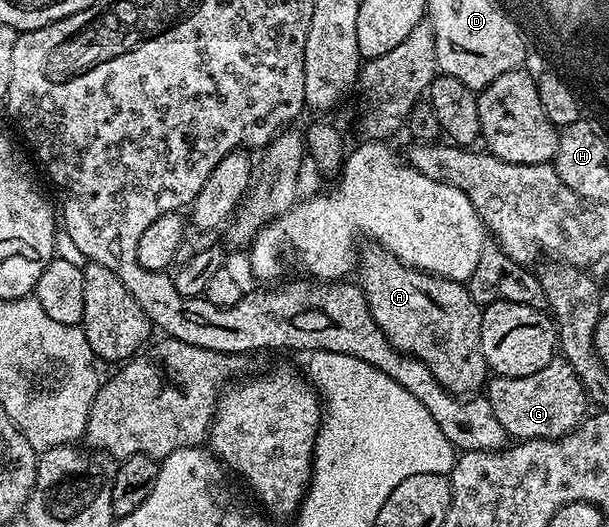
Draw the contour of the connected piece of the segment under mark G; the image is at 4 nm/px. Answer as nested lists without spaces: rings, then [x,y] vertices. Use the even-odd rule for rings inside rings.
[[[555,355],[548,367],[540,367],[540,371],[532,371],[532,375],[491,376],[484,395],[489,399],[496,419],[500,419],[500,427],[504,427],[511,438],[523,441],[555,441],[571,433],[588,413],[586,388],[580,383],[576,371],[572,371],[570,364],[561,355]]]

